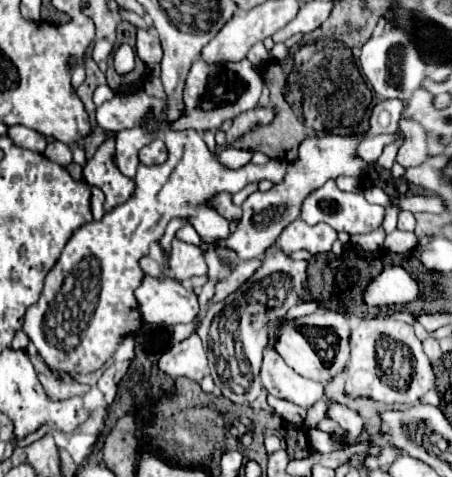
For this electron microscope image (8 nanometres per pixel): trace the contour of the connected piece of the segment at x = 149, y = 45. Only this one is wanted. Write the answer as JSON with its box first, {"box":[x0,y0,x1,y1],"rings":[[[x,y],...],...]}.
{"box":[136,28,162,66],"rings":[[[138,28],[136,30],[136,54],[140,56],[140,60],[148,66],[160,64],[162,60],[162,46],[160,46],[160,38],[156,34],[150,34],[148,30]]]}

